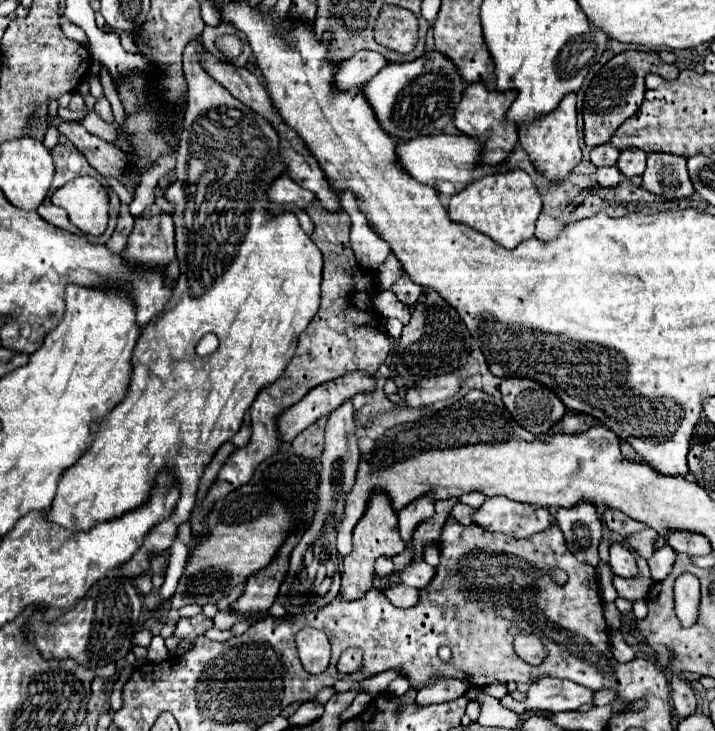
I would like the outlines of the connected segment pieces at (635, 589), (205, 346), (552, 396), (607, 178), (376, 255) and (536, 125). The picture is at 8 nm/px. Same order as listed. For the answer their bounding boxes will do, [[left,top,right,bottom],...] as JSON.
[[614,557,654,601],[196,335,218,357],[500,377,568,437],[596,165,622,187],[340,193,390,269],[518,93,582,181]]

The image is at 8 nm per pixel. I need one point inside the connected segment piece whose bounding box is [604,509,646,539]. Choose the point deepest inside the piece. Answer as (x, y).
(616, 520)

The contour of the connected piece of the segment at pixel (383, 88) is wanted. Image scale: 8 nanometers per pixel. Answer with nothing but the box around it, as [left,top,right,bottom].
[364,51,466,139]

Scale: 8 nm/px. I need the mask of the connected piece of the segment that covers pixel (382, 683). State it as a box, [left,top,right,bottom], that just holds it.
[362,667,402,697]

